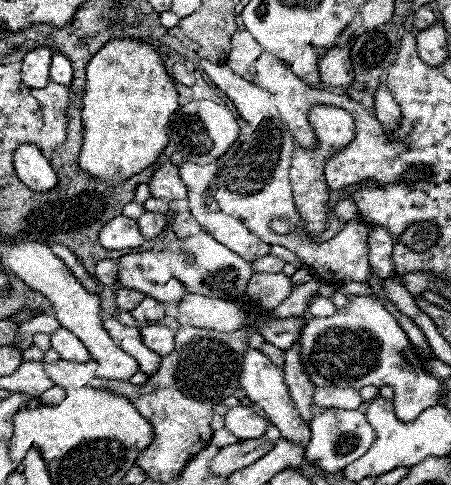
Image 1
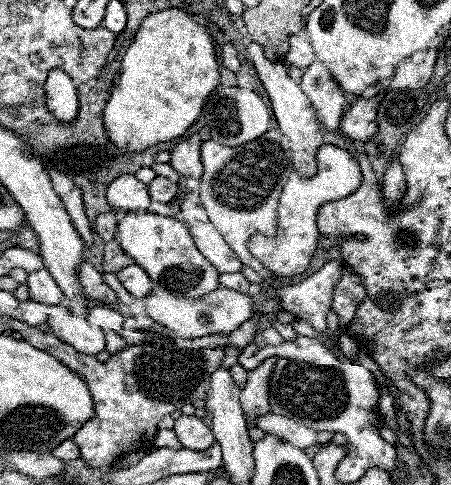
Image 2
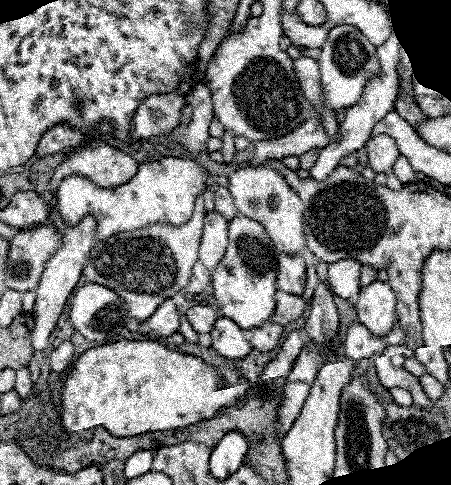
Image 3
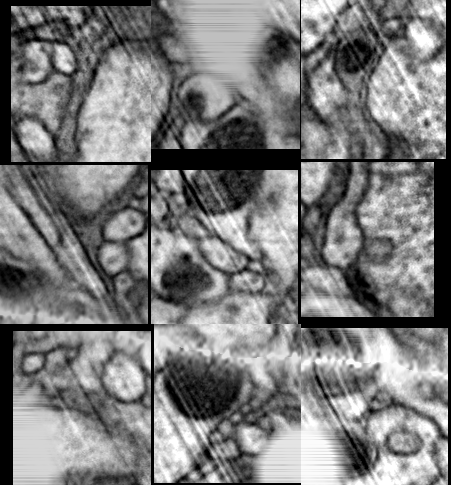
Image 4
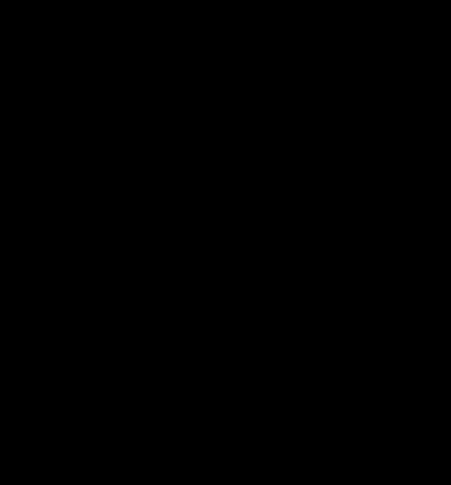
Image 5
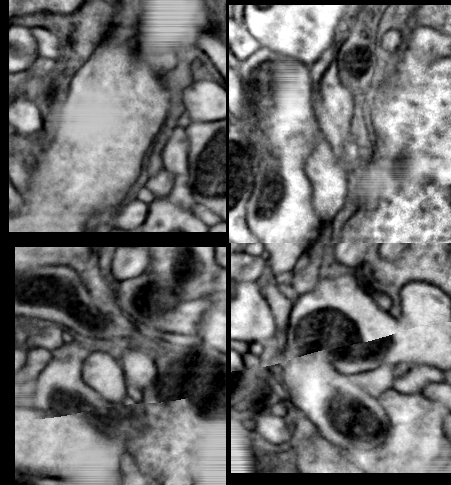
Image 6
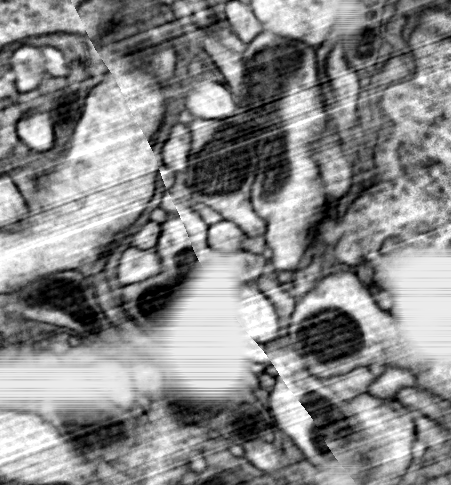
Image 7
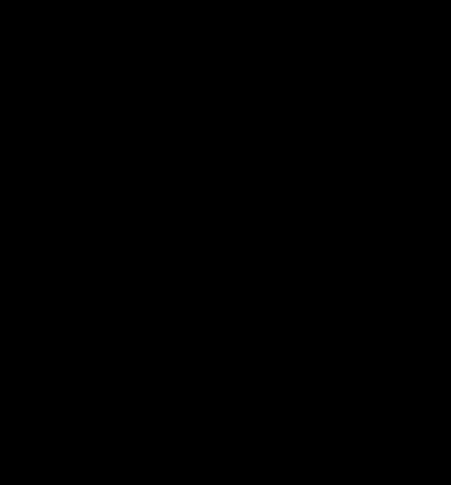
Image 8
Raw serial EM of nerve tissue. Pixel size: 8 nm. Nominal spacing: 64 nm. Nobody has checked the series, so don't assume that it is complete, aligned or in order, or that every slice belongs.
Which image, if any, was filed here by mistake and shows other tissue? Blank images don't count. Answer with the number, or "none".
none

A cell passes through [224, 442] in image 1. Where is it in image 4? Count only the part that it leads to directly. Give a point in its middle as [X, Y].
[227, 452]

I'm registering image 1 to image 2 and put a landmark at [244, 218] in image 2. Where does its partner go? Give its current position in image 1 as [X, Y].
[257, 200]

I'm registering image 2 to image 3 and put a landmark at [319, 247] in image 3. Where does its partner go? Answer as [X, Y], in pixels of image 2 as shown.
[140, 323]

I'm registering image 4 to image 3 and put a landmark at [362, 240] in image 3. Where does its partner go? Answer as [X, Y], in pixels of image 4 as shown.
[179, 382]

